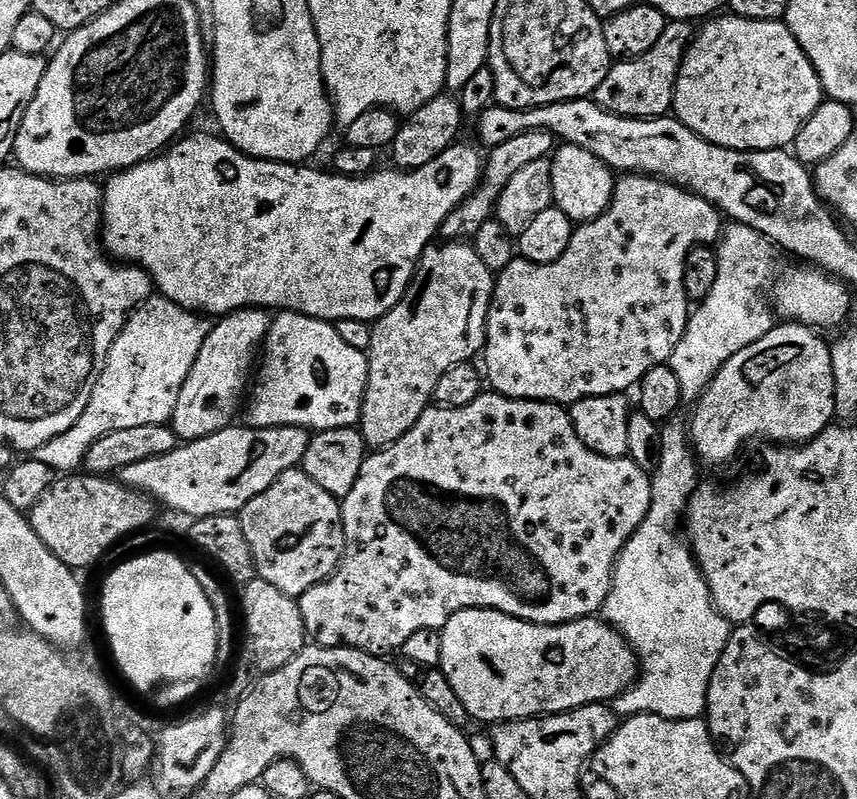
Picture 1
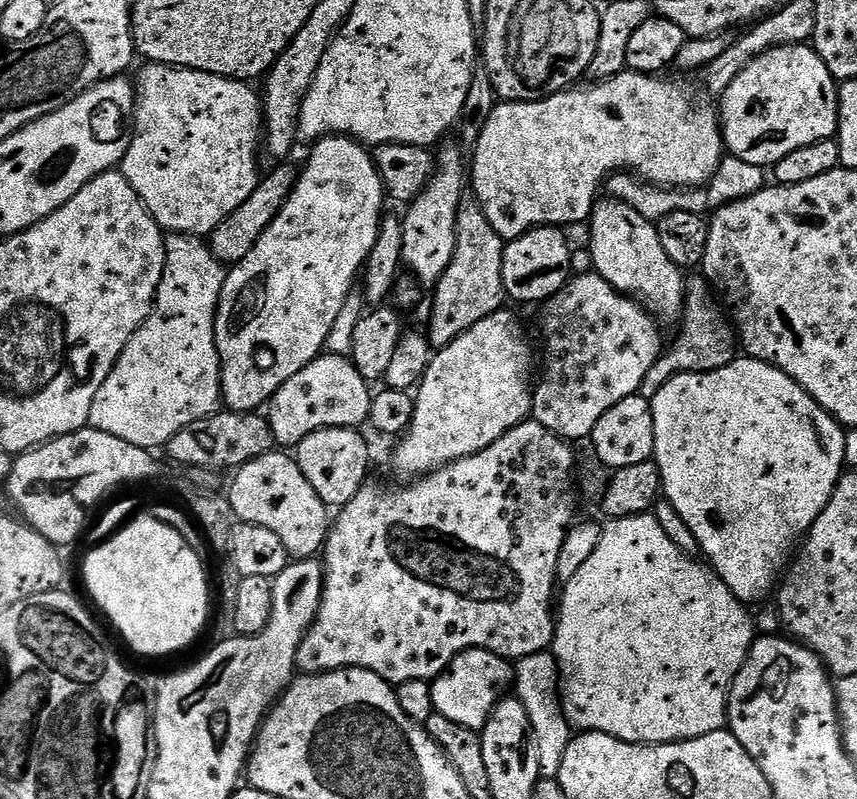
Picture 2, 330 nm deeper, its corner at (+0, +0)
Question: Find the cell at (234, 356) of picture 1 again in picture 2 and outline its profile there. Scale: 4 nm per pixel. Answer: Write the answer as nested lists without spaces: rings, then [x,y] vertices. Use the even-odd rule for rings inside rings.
[[[333,134],[323,137],[311,145],[312,153],[304,164],[304,169],[299,169],[296,184],[292,187],[291,194],[281,206],[280,212],[270,222],[270,226],[264,229],[264,233],[258,238],[258,242],[242,259],[231,265],[230,271],[225,275],[220,305],[216,308],[216,349],[220,355],[220,395],[223,403],[233,412],[254,412],[263,409],[271,400],[272,395],[298,370],[307,366],[315,356],[325,351],[328,343],[328,335],[342,310],[342,306],[353,295],[352,283],[357,283],[368,256],[374,250],[374,242],[380,232],[380,222],[385,215],[384,200],[386,193],[384,183],[376,169],[373,153],[360,141],[351,136]]]

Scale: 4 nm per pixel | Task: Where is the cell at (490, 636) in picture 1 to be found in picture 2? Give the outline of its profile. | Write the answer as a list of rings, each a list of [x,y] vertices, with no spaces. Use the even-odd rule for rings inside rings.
[[[467,648],[448,663],[448,668],[441,676],[431,681],[432,697],[436,712],[458,726],[483,729],[485,722],[491,718],[496,701],[501,699],[504,687],[509,687],[514,676],[514,668],[504,657],[490,650]]]

